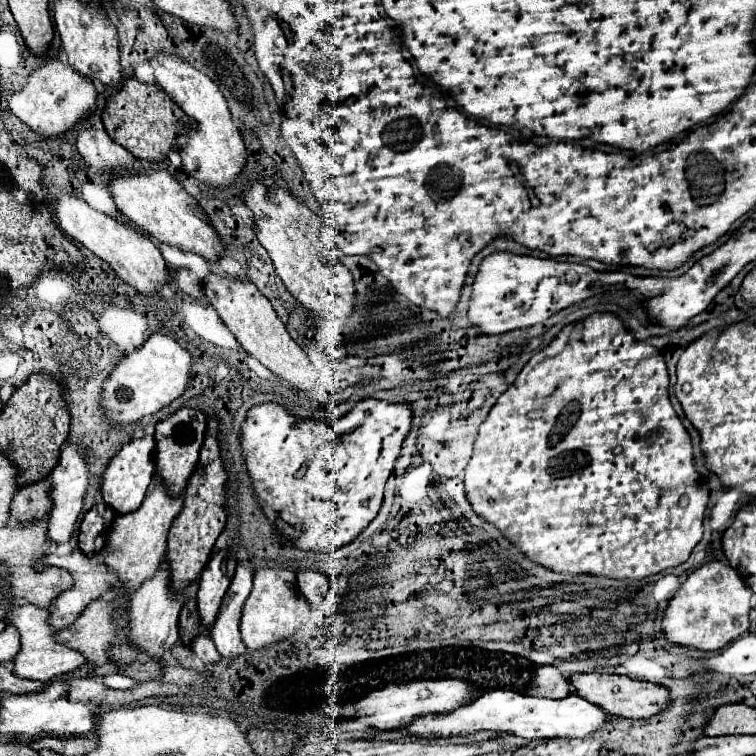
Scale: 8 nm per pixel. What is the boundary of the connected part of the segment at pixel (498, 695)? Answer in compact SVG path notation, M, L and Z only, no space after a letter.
M487 691L477 701L473 701L467 707L461 707L453 713L441 715L441 717L425 717L421 721L415 721L413 725L407 725L409 735L417 737L447 737L447 735L465 735L475 731L495 731L495 733L515 733L517 737L525 739L543 739L543 737L557 737L557 739L575 739L575 737L587 737L593 731L603 729L613 717L601 709L599 705L593 705L579 695L569 695L565 699L543 699L543 697L529 697L515 691Z

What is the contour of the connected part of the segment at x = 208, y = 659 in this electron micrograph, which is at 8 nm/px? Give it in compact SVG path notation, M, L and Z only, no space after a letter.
M201 633L191 641L191 651L205 663L215 663L221 659L221 655L217 653L217 649L207 633Z

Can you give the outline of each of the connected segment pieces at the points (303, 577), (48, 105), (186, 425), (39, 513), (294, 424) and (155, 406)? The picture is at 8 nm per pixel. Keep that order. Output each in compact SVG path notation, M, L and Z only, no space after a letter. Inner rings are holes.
M301 569L297 573L297 585L311 605L319 605L329 591L327 575L313 569Z
M51 57L31 71L27 85L21 91L11 95L9 109L33 131L45 137L55 137L79 123L95 107L95 97L97 91L89 77L83 77L71 65L63 63L59 57Z
M179 409L167 419L155 425L155 441L157 441L157 475L161 475L173 495L183 493L195 465L199 461L199 449L203 445L207 429L207 417L199 409Z
M43 479L31 485L25 485L17 491L17 497L13 497L11 505L11 517L15 521L31 521L41 519L53 509L53 501L49 497L51 491L51 479Z
M373 397L357 401L355 407L339 421L325 419L321 423L311 423L311 419L295 417L277 403L255 405L247 413L247 419L241 427L241 447L257 499L263 505L267 517L271 521L281 519L301 529L303 535L297 539L299 549L333 551L343 547L355 539L379 513L387 477L391 475L393 465L401 455L401 445L411 431L411 423L411 403L385 403ZM343 439L349 441L349 447L343 447Z
M153 333L143 347L127 355L103 385L101 405L113 423L135 423L181 397L193 379L193 355L169 335Z

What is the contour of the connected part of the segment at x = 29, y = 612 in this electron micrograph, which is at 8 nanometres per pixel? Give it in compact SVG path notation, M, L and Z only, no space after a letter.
M31 603L21 605L21 607L13 607L9 621L13 625L17 625L19 635L21 635L21 651L17 653L17 657L13 661L13 673L17 673L17 677L37 679L37 681L45 683L45 681L51 681L53 677L59 677L61 673L69 673L69 671L73 671L85 663L83 653L69 649L67 645L57 641L57 631L49 623L49 611L47 609L39 609Z

